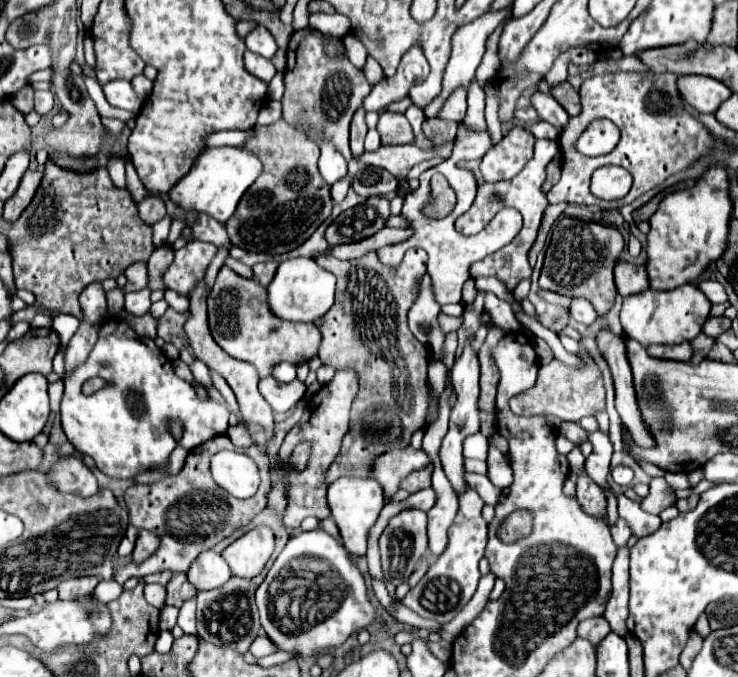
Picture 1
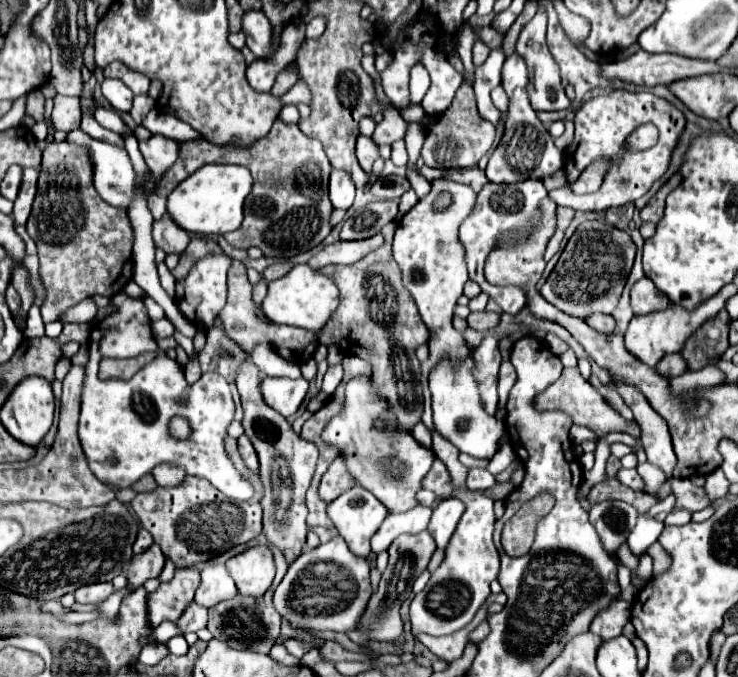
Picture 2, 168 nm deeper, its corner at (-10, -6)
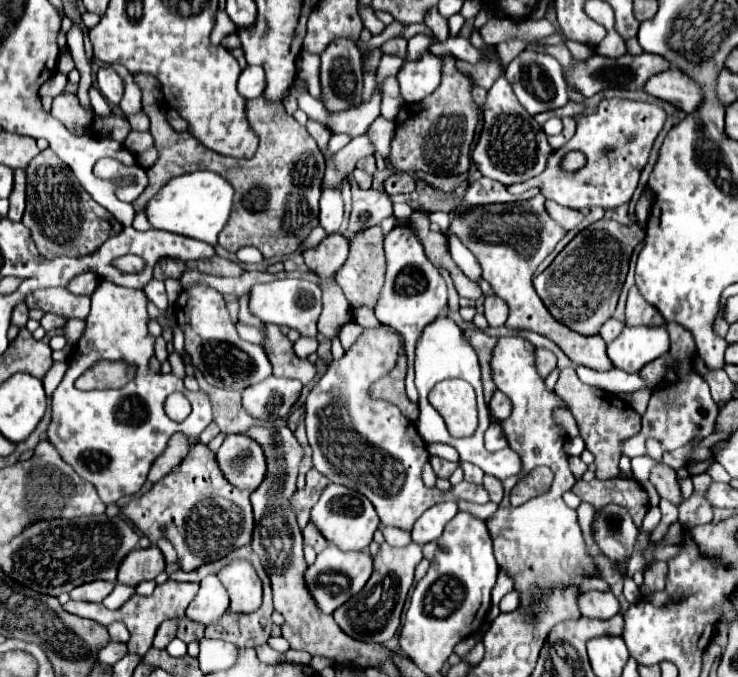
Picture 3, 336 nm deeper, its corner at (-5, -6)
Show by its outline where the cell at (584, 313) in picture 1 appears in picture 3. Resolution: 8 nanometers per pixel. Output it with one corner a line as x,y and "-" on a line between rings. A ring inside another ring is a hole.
608,319
608,323
604,323
602,329
600,329
600,337
602,337
606,343
610,343
610,341
616,339
622,331
624,331
624,323
622,323
622,321

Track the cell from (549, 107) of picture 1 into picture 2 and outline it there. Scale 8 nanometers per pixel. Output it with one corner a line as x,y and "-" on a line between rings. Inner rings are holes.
539,5
535,17
523,27
521,35
519,35
519,41
517,41
517,51
527,59
527,65
529,65
529,99
531,99
531,105
535,111
557,111
557,109
569,109
571,107
571,101
567,99
563,87
561,87
561,77
559,77
559,67
557,63
553,61
549,49
547,49
547,43
545,43
545,29
547,29
547,13
545,13
545,7

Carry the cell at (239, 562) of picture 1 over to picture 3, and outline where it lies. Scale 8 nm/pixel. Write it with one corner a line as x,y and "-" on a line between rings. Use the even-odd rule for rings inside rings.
234,561
226,565
218,579
230,595
230,611
254,613
262,605
262,583
248,561

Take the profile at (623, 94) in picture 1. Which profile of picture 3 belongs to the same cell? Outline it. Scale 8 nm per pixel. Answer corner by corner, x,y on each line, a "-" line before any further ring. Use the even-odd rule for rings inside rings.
604,99
596,111
582,115
578,119
576,135
560,149
556,149
546,163
546,169
524,183
508,185
510,193
522,193
528,187
540,187
546,199
554,199
556,203
570,209
586,209
600,205
604,209
616,209
632,199
632,193
638,185
640,171
648,161
652,143
660,133
666,121
666,113
662,107
654,103
640,103
628,99
-
568,151
582,151
588,157
586,167
576,173
562,173
560,159

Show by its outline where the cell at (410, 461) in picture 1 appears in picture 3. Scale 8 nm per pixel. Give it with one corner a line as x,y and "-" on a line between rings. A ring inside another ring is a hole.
388,325
364,329
352,347
330,363
324,377
310,391
304,423
314,469
328,477
330,483
346,485
366,495
374,503
382,525
412,531
416,519
432,505
440,501
488,503
488,493
482,485
466,481
450,491
424,485
422,465
428,461
428,451
416,425
396,405
374,401
368,395
370,385
396,365
400,353
402,345
396,329

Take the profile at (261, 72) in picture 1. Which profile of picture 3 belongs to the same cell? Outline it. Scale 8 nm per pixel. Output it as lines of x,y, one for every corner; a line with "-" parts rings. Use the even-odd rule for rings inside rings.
246,67
238,79
238,93
244,99
256,99
258,95
262,95
264,85
266,85
266,79
264,79
262,67

